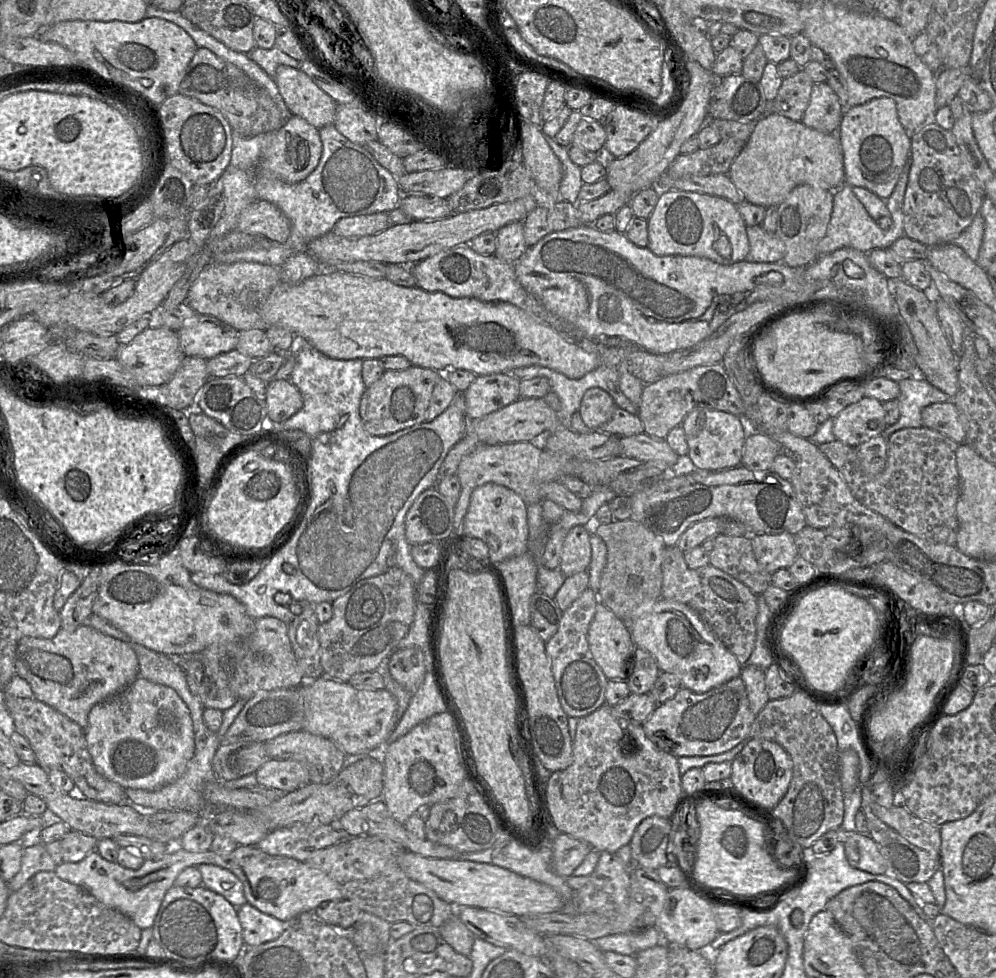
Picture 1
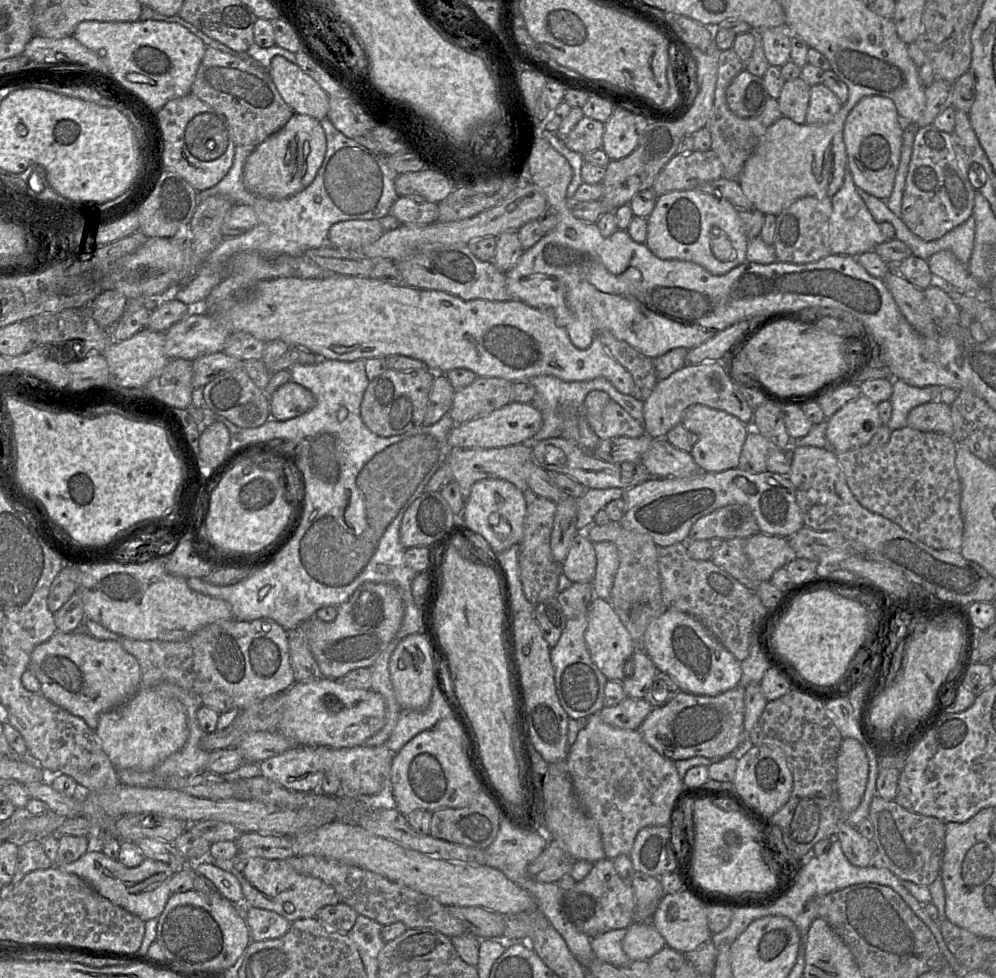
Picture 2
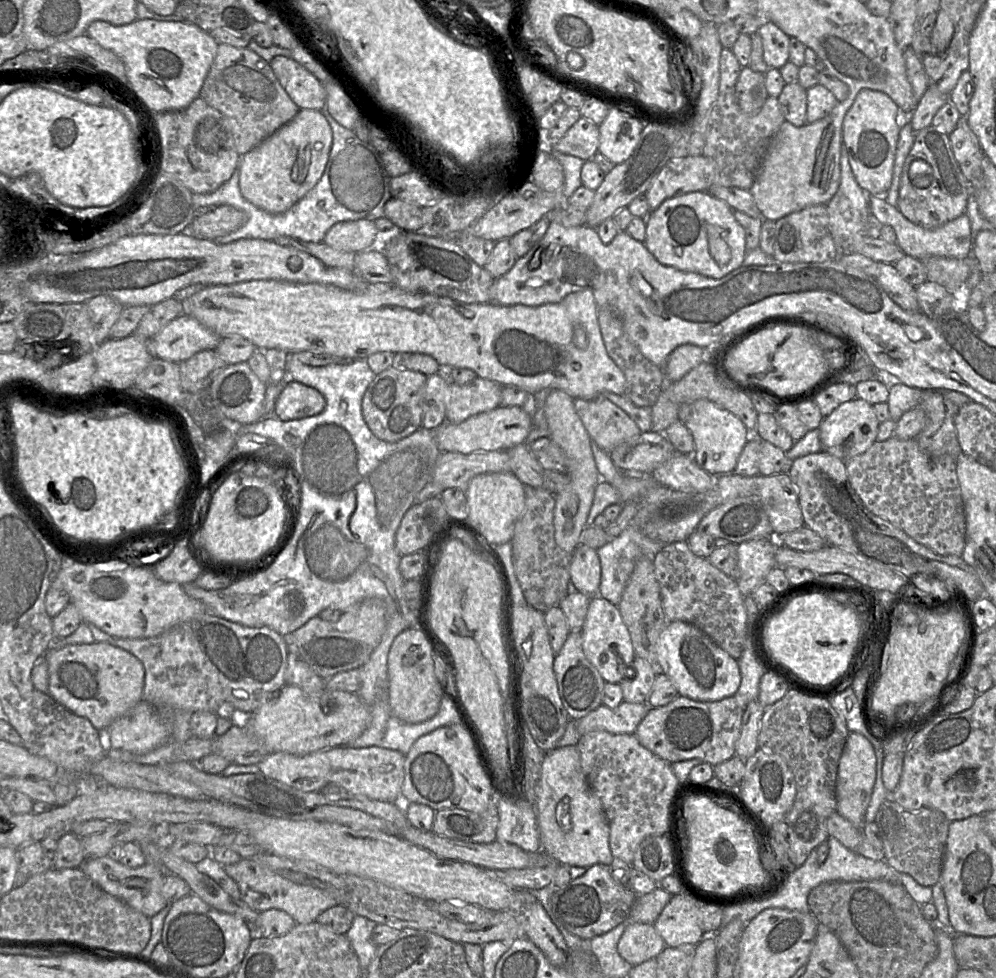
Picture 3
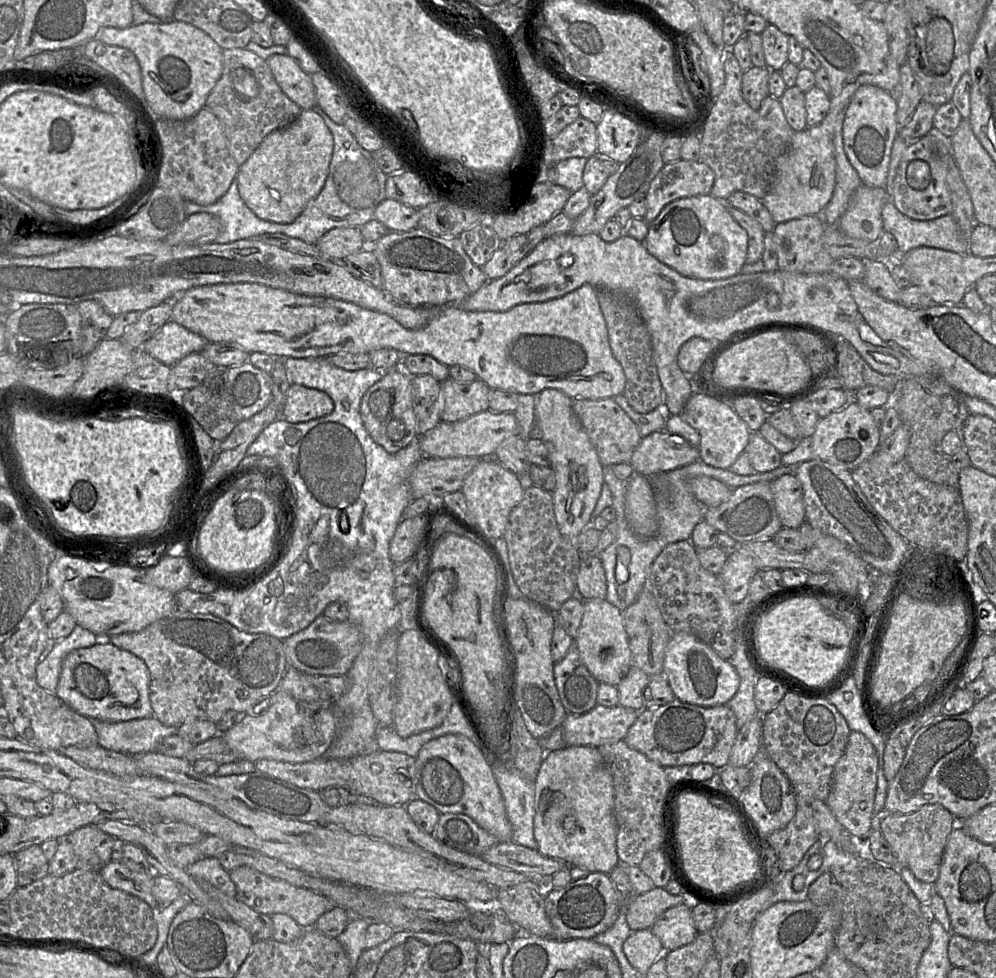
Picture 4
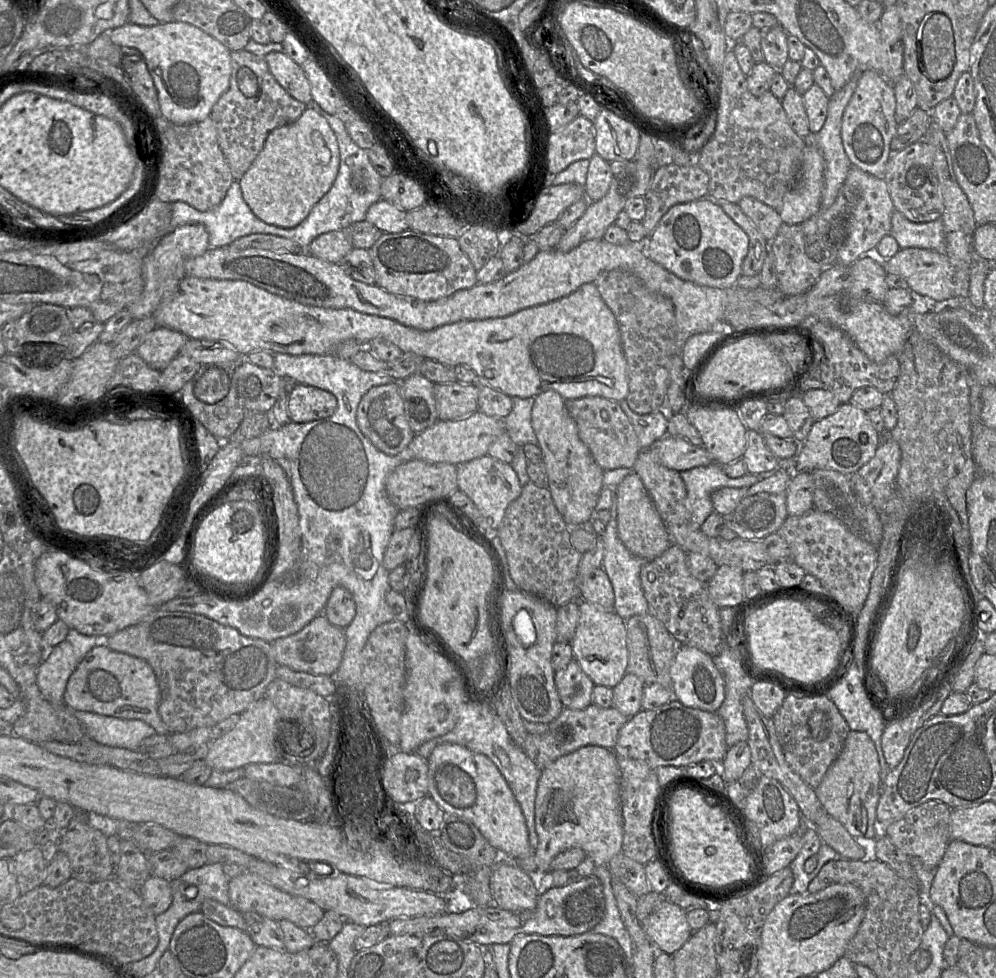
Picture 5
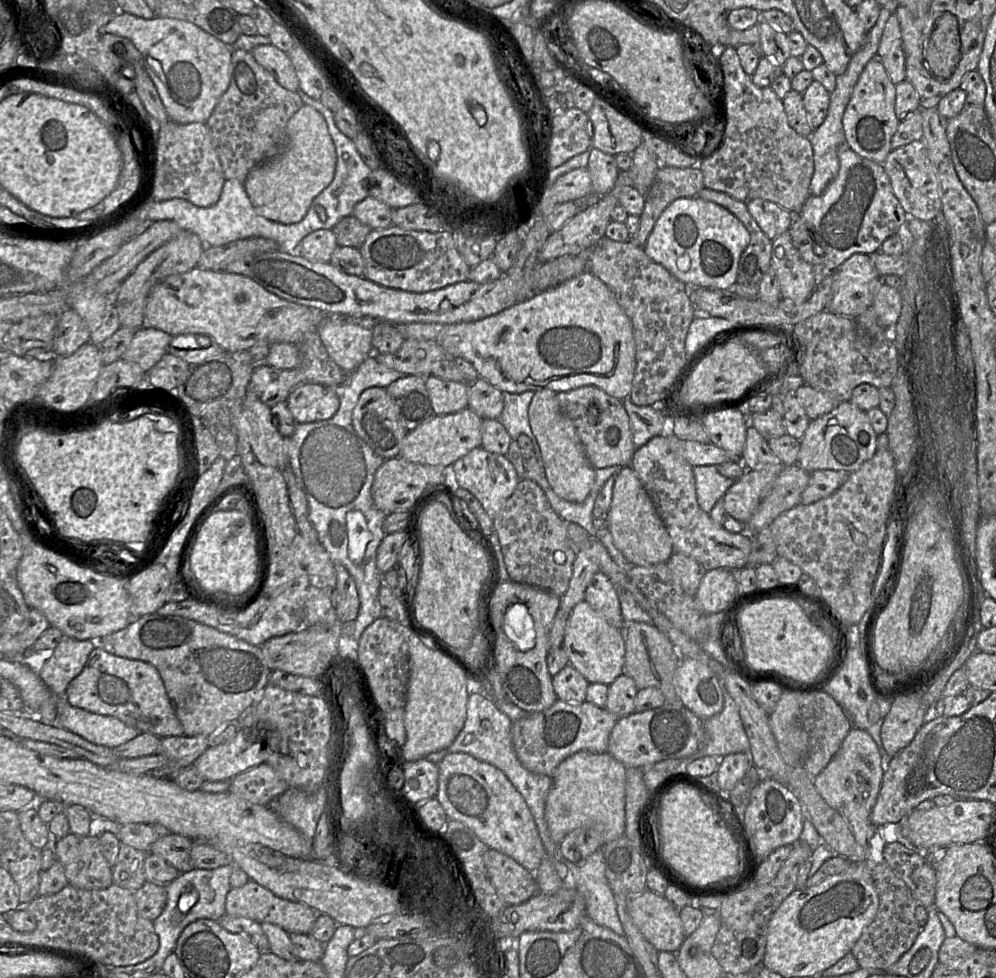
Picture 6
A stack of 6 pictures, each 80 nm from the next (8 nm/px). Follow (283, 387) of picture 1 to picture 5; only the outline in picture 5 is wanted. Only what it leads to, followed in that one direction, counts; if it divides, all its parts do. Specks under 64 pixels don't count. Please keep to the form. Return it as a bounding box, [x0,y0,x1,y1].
[287,383,337,423]

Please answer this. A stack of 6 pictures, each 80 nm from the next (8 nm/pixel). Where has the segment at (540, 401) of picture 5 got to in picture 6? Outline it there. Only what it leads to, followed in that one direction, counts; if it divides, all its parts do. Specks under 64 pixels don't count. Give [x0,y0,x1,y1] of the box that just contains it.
[528,389,595,502]

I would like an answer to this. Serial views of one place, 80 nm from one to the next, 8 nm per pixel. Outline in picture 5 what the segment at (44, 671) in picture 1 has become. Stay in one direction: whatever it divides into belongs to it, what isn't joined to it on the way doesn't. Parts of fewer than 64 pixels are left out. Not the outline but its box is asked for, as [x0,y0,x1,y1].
[63,646,170,734]

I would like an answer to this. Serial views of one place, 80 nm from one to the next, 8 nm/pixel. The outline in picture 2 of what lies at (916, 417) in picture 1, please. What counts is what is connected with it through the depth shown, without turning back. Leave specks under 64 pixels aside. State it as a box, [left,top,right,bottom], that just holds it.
[887,378,959,431]

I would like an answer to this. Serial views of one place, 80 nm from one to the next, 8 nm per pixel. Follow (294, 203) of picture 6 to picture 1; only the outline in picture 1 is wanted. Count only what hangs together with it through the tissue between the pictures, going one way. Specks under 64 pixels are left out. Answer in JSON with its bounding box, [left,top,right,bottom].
[257,116,322,184]

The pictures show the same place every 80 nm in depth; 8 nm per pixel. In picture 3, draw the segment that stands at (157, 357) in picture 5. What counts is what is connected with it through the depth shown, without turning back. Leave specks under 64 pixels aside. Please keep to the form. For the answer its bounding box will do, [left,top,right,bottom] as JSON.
[148,314,220,363]

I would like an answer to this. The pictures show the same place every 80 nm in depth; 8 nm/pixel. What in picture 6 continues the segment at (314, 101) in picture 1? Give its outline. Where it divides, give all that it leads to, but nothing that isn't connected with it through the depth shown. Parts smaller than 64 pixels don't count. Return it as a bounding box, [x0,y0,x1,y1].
[251,45,300,92]

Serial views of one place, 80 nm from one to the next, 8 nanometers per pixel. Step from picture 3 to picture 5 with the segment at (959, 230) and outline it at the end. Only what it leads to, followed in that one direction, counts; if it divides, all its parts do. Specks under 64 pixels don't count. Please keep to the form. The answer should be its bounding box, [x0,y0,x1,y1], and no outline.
[890,210,945,253]

